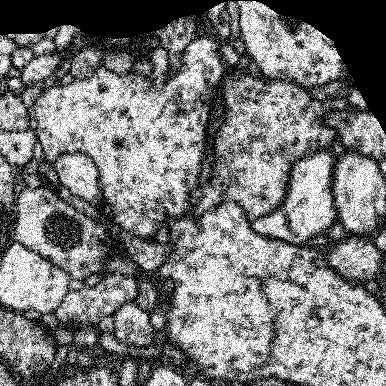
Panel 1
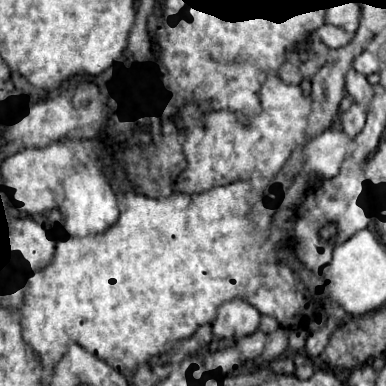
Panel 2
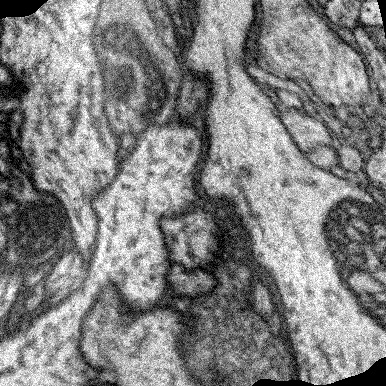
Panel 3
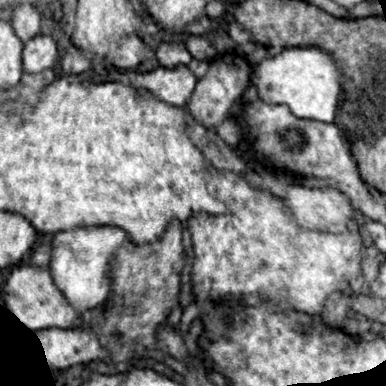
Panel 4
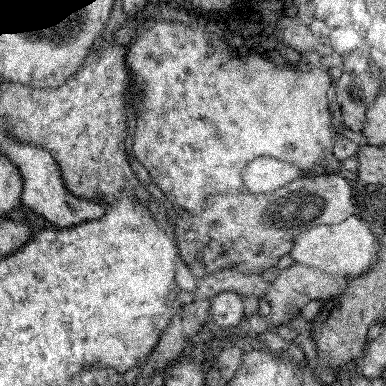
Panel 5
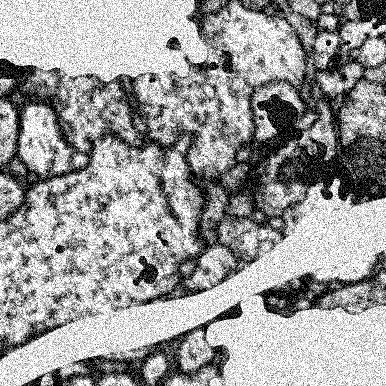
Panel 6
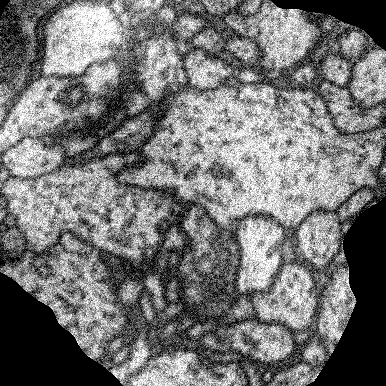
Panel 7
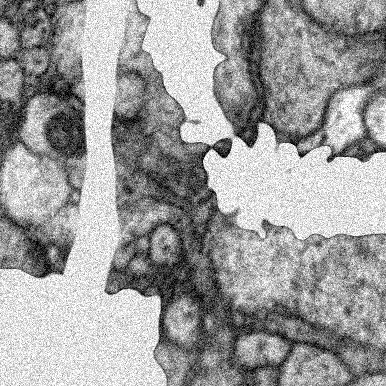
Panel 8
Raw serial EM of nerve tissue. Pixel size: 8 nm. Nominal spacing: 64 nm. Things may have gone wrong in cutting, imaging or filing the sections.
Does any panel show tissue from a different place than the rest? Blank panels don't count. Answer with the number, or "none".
3

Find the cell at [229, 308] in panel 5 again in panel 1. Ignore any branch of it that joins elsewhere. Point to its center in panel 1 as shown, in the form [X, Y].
[132, 327]

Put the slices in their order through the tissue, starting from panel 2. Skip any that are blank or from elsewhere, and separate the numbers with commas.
2, 7, 4, 6, 1, 8, 5

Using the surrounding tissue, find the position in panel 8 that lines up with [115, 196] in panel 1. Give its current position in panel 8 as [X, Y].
[148, 115]

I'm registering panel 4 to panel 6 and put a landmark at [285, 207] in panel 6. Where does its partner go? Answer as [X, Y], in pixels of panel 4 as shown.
[265, 105]

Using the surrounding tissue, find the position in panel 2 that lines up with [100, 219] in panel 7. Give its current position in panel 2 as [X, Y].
[235, 137]

